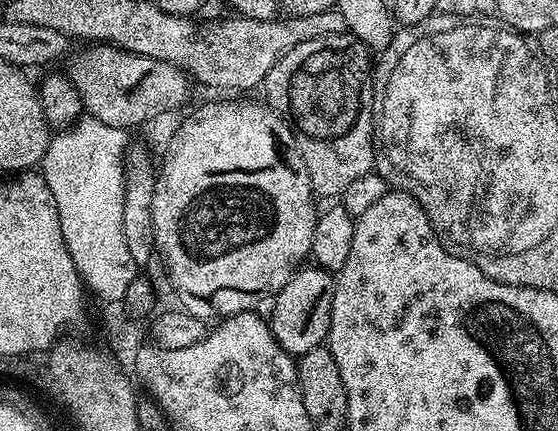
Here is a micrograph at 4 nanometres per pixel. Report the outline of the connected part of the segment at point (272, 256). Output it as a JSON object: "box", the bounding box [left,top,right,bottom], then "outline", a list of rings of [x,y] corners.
{"box":[152,96,316,320],"outline":[[[226,96],[223,102],[205,102],[198,104],[198,114],[182,126],[182,134],[174,138],[174,146],[170,146],[170,154],[166,154],[166,170],[156,170],[162,182],[155,182],[152,196],[152,223],[155,224],[155,244],[166,270],[170,273],[170,282],[178,293],[181,309],[194,314],[200,319],[221,320],[232,314],[244,314],[258,308],[262,301],[273,299],[274,295],[288,284],[288,280],[311,257],[310,245],[314,235],[316,195],[310,188],[310,173],[302,159],[302,153],[294,139],[290,123],[282,115],[271,110],[265,101],[245,102],[242,96]]]}

